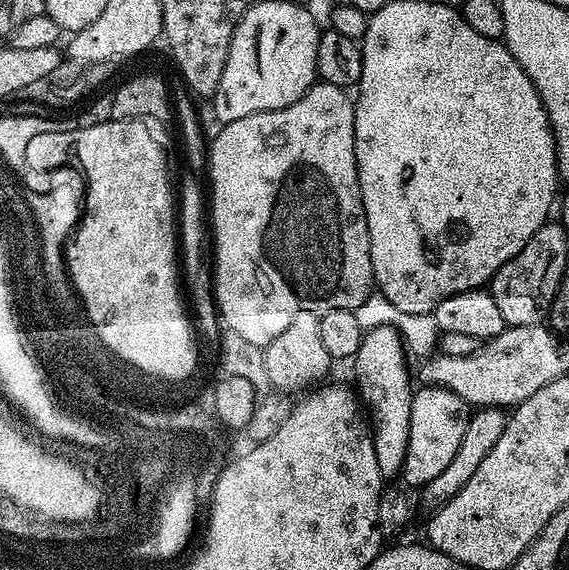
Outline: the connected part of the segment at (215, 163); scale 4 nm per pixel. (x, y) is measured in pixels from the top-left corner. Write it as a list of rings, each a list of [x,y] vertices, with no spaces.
[[[317,82],[298,102],[278,110],[266,110],[258,114],[246,114],[234,122],[223,125],[220,133],[210,140],[210,155],[206,160],[206,171],[212,175],[212,210],[210,206],[210,232],[216,235],[216,274],[214,273],[214,295],[219,319],[229,332],[239,334],[254,346],[263,348],[286,326],[294,314],[302,310],[311,312],[329,312],[330,310],[354,309],[373,291],[372,259],[370,258],[370,234],[364,213],[364,203],[358,184],[356,169],[356,147],[354,146],[354,114],[356,105],[353,97],[345,89]]]

